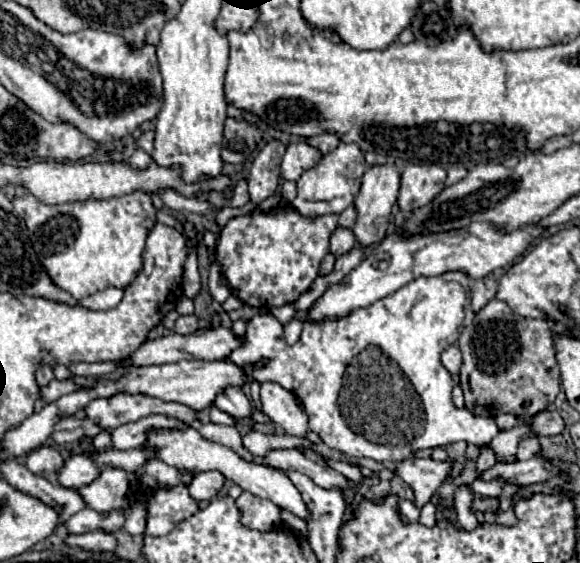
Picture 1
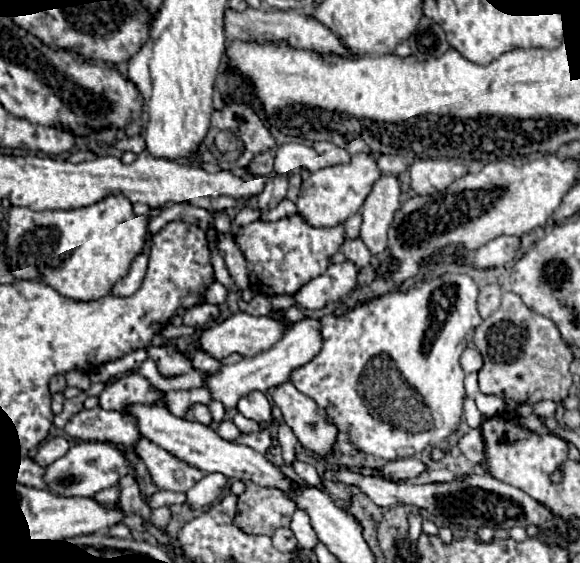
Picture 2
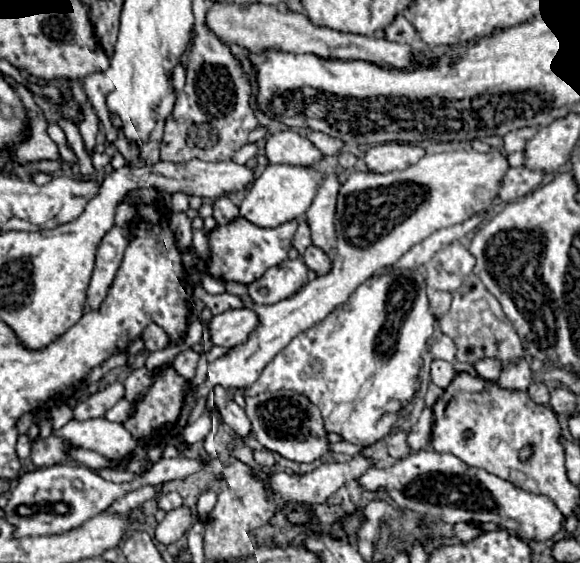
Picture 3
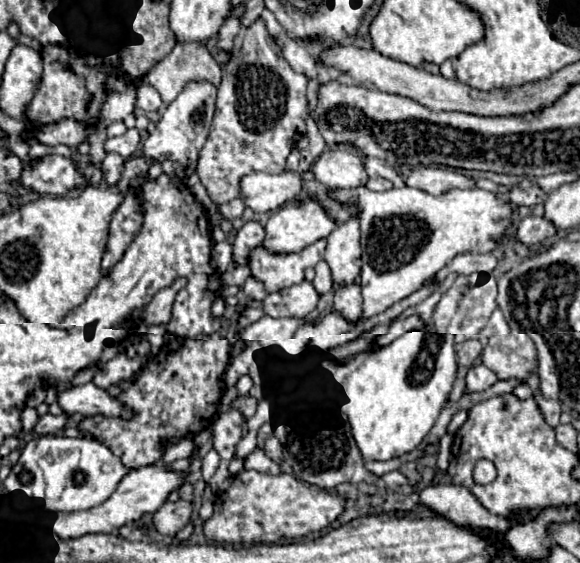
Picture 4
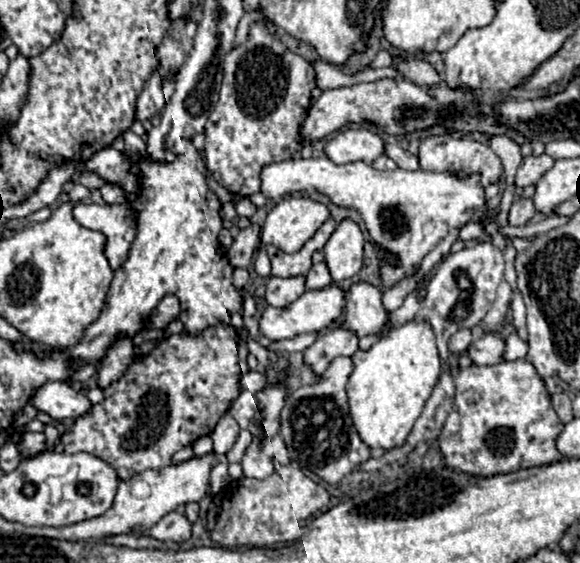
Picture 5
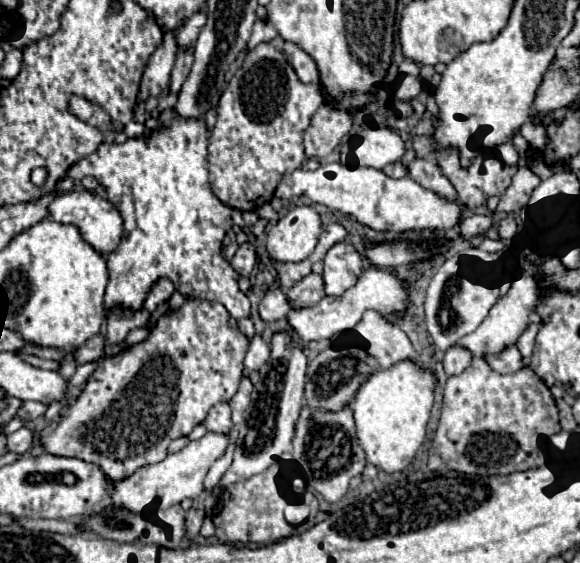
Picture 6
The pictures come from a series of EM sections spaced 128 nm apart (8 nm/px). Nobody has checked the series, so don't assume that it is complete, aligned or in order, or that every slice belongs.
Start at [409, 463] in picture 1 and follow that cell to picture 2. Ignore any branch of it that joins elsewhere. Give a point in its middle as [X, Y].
[409, 468]

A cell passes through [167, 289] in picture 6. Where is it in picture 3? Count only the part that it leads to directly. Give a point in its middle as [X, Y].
[155, 339]

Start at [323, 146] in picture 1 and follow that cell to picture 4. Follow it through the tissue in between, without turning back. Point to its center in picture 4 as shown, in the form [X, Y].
[374, 167]

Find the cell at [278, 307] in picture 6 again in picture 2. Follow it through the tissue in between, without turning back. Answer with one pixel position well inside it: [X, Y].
[333, 286]

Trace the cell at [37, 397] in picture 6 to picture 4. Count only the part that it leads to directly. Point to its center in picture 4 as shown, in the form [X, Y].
[89, 400]

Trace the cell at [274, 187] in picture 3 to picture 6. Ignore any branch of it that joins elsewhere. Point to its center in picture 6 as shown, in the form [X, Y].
[295, 237]

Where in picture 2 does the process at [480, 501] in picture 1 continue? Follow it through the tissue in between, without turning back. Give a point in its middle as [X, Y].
[481, 500]

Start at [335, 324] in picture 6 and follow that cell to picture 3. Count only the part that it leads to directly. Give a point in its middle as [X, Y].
[226, 330]

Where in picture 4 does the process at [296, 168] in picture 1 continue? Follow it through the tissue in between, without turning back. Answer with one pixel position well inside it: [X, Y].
[338, 169]

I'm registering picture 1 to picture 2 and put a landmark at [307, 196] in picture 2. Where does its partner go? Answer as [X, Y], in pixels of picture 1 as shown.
[295, 200]

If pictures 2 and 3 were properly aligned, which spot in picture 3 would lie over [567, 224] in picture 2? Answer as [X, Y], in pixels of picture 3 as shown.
[520, 205]

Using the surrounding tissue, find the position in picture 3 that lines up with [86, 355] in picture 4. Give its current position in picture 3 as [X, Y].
[61, 383]

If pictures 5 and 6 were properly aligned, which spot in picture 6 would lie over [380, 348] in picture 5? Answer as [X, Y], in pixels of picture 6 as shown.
[382, 356]

